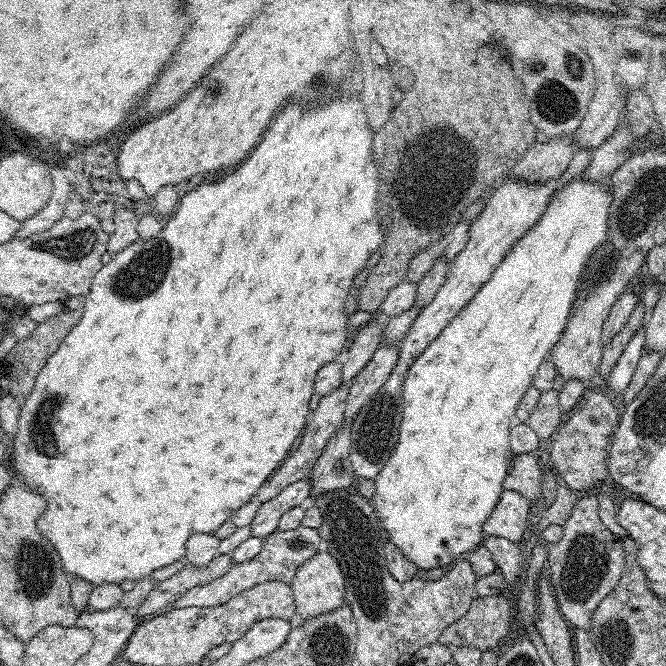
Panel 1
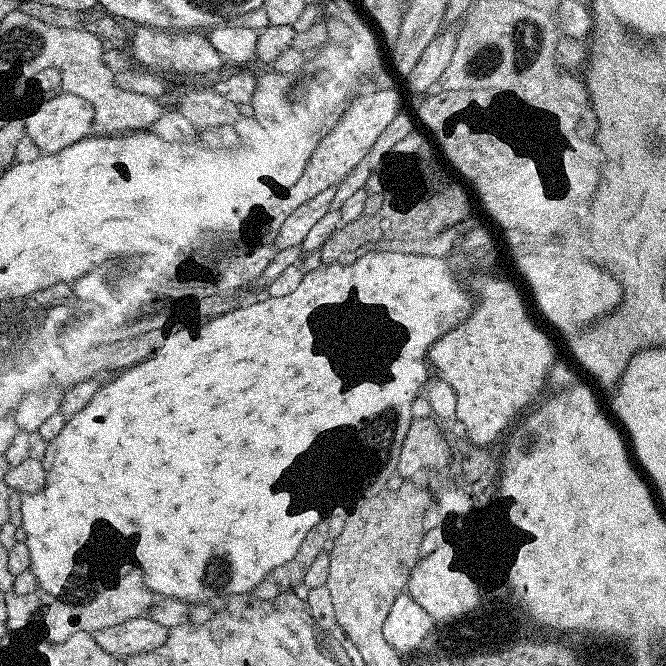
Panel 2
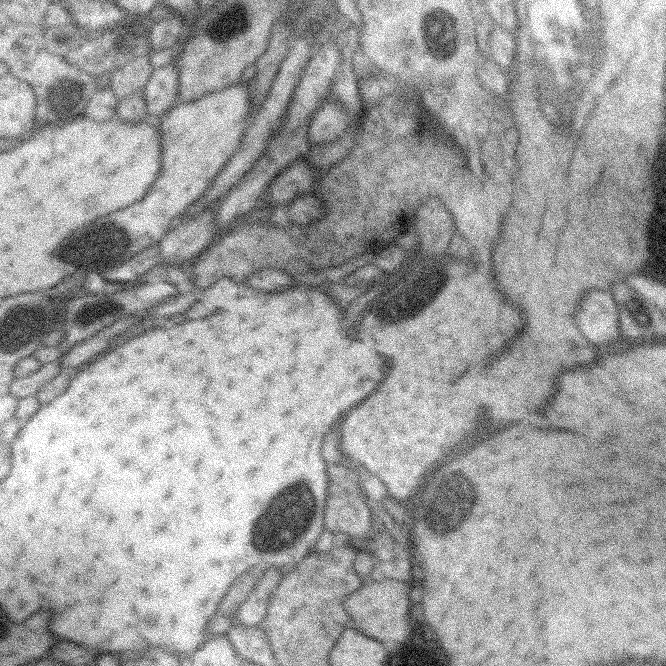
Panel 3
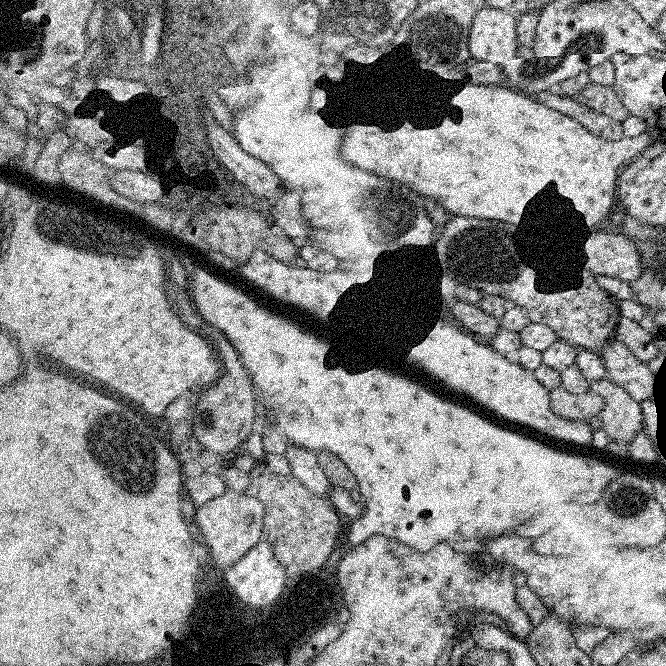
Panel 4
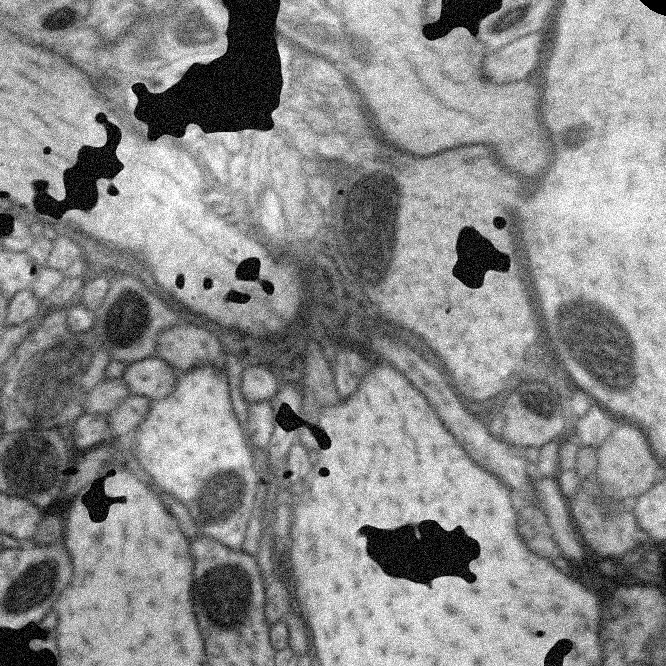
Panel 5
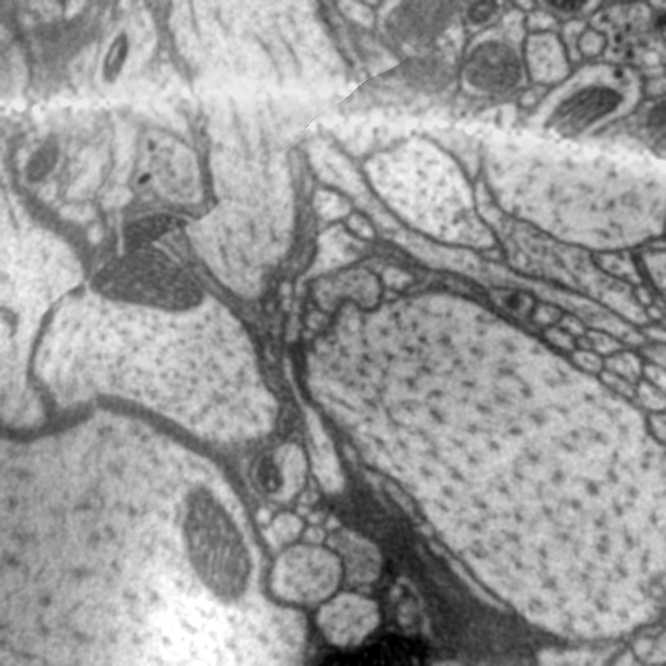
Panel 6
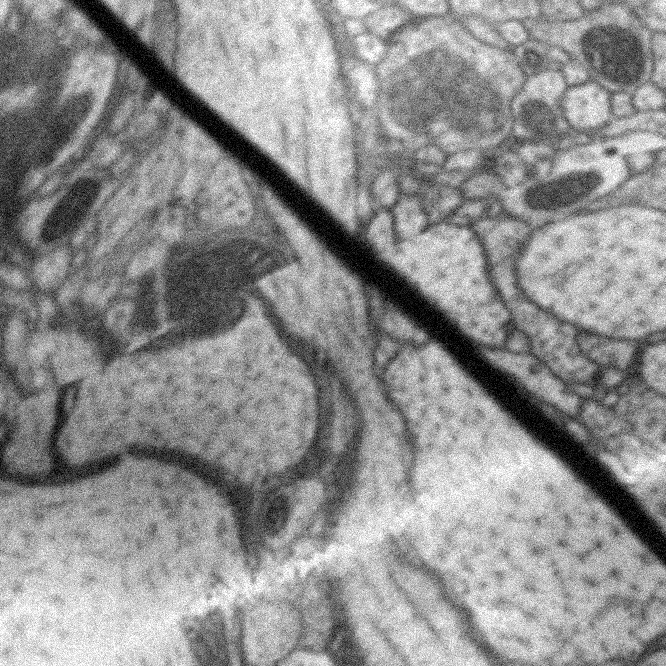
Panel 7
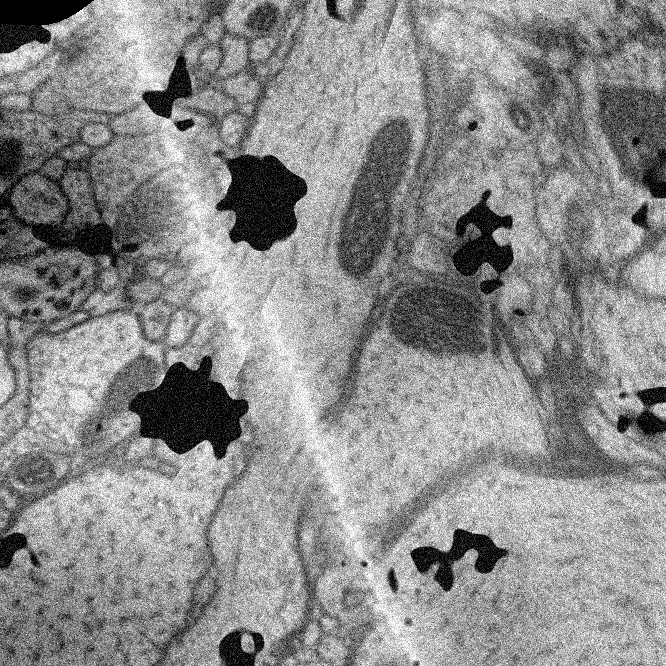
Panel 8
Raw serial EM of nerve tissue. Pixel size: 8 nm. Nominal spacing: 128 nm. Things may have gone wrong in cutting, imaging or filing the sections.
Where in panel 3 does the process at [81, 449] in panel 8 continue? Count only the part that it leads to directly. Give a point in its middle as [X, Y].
[196, 141]

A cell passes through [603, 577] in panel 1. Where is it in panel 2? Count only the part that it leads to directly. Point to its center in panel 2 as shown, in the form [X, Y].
[19, 48]

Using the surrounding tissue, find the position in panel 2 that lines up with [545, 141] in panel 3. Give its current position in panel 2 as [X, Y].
[641, 126]

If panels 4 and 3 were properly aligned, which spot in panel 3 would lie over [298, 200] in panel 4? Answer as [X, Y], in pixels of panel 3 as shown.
[178, 249]

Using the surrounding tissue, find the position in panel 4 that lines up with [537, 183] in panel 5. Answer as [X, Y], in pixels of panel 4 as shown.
[7, 378]

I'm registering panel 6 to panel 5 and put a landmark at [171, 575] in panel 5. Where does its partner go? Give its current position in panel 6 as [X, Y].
[527, 197]

